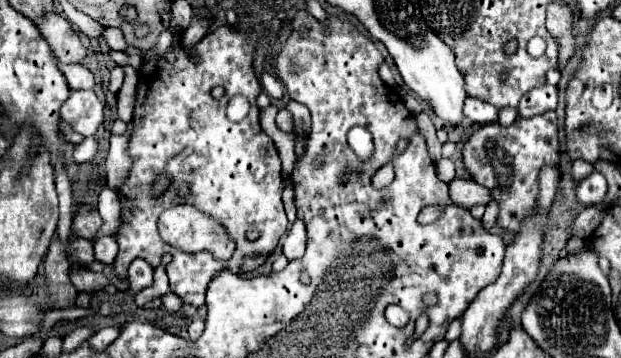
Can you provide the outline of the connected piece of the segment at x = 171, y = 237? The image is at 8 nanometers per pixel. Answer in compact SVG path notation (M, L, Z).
M181 204L181 206L173 206L173 208L165 210L159 218L159 234L167 244L171 244L179 250L185 250L185 252L211 250L213 256L219 261L228 260L235 249L233 238L225 232L225 228L213 216L209 216L189 204Z

